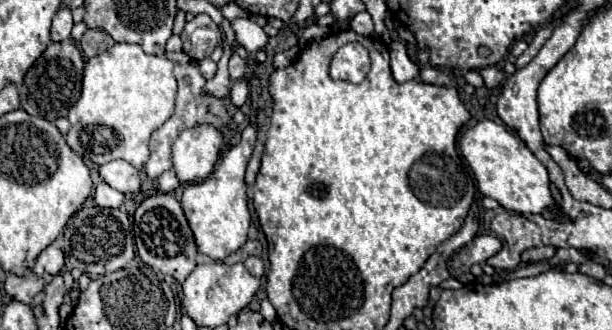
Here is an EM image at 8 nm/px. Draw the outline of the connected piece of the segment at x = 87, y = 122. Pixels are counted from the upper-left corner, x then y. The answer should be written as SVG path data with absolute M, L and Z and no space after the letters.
M115 44L111 50L87 60L81 98L71 106L71 112L67 116L71 122L71 130L65 134L65 140L73 152L95 166L103 166L111 160L125 160L141 170L149 160L147 144L151 134L173 114L175 94L177 80L173 76L173 62L167 56L145 54L137 44Z

